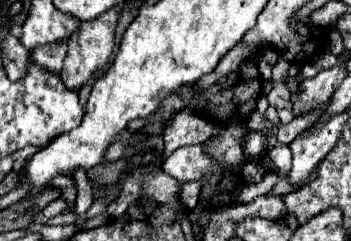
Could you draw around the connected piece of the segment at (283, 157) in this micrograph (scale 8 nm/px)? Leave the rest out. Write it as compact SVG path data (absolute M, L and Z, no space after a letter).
M275 136L269 138L269 156L275 160L275 174L287 176L291 170L292 152L289 145L279 144Z

